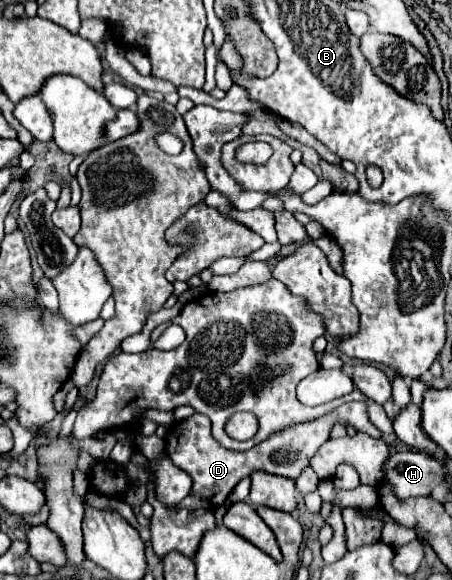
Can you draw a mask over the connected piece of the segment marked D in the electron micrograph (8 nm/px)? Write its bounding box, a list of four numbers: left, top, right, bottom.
[165,401,381,511]

